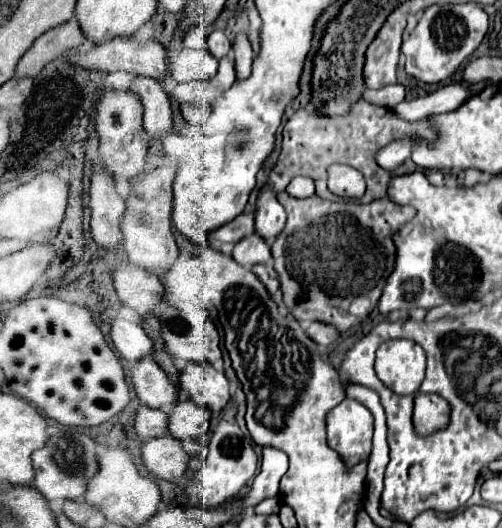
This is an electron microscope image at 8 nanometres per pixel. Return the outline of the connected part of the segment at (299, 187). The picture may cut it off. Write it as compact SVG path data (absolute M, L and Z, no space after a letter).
M295 176L289 186L287 192L295 198L309 198L315 194L315 182L313 180L305 180L305 176Z

